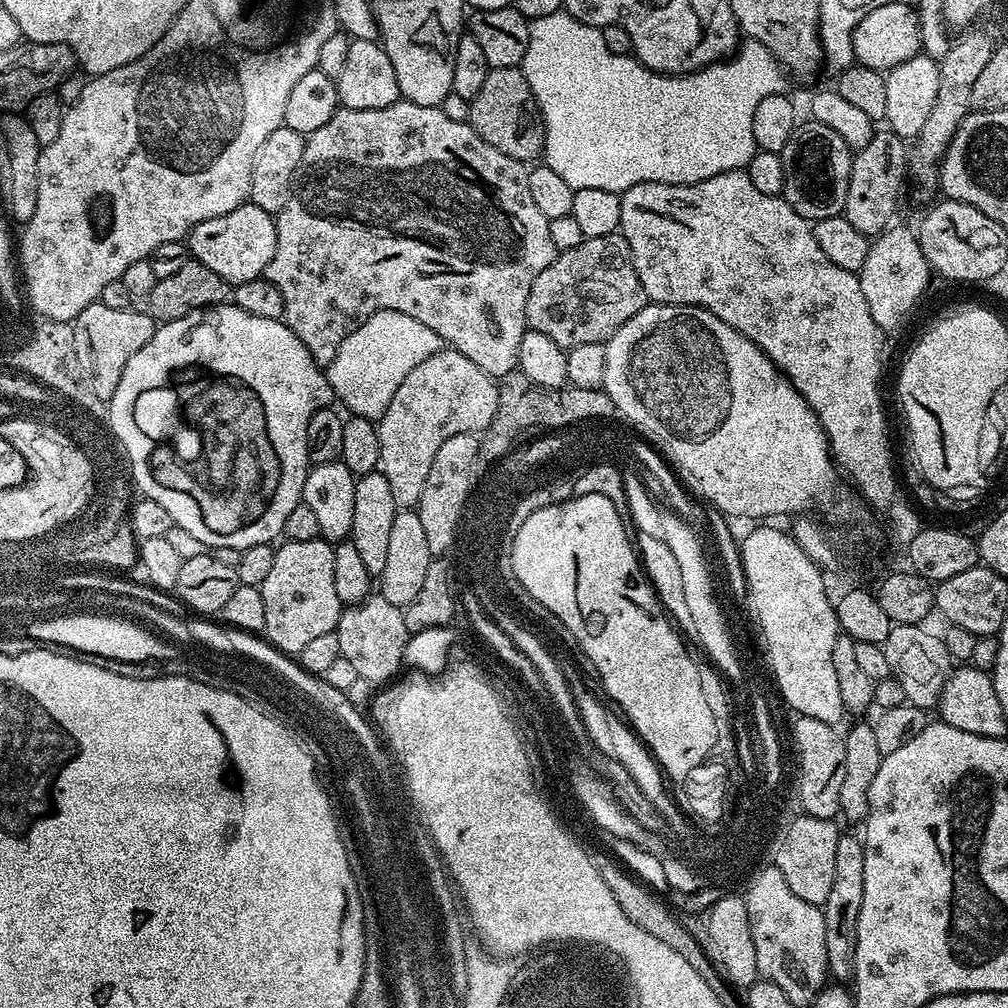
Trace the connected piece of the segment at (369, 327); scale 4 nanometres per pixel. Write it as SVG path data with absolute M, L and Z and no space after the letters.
M398 310L375 312L345 338L334 354L334 362L326 366L332 395L349 408L351 415L378 422L386 414L386 406L390 406L398 386L406 382L406 374L441 351L438 334L430 326L422 326L418 318Z

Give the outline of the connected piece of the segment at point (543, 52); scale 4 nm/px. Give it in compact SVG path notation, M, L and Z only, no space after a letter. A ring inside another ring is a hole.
M563 10L554 14L546 14L546 18L538 18L529 23L530 42L526 46L522 71L526 82L530 82L530 90L536 99L536 105L540 107L540 118L544 121L544 155L543 163L554 174L558 174L575 190L577 188L589 188L590 190L610 190L622 193L630 190L630 186L642 182L662 182L663 184L693 184L702 182L706 178L714 178L714 174L723 172L735 172L747 169L750 161L756 157L757 147L754 142L754 110L758 110L758 102L762 98L781 95L785 91L789 77L785 69L777 60L772 58L770 50L762 46L762 42L745 39L737 47L735 53L727 60L700 68L696 72L687 72L685 76L667 76L661 72L652 72L647 66L640 63L632 54L621 54L610 50L603 31L593 24L583 24L578 18L574 18Z

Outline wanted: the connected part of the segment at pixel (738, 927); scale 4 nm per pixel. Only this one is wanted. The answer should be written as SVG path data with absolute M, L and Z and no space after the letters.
M722 894L718 902L714 902L714 906L710 906L701 914L703 922L689 928L690 935L698 942L698 946L725 984L736 990L751 988L760 976L760 971L758 954L754 954L754 934L750 934L750 918L746 914L743 895Z

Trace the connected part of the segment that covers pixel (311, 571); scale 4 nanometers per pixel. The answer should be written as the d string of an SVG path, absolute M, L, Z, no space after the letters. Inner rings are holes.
M321 538L310 542L284 540L276 548L274 566L259 586L266 606L263 635L285 654L298 654L313 638L336 631L342 605L334 587L334 547Z

